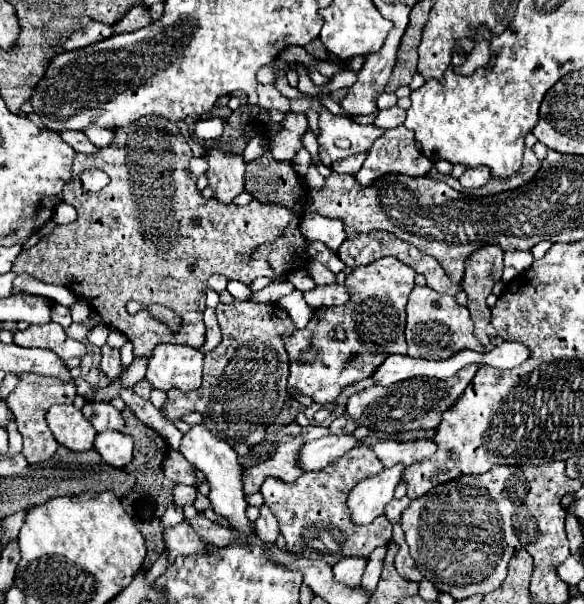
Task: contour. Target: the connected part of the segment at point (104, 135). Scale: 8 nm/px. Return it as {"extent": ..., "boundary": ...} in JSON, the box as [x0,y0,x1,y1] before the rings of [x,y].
{"extent":[85,124,114,148],"boundary":[[[91,124],[85,131],[88,139],[98,148],[110,146],[114,133],[110,130]]]}

